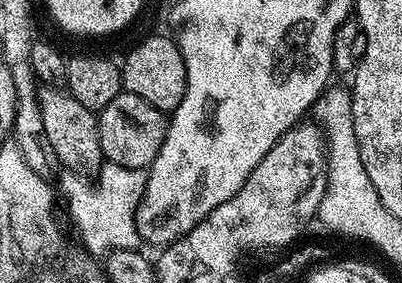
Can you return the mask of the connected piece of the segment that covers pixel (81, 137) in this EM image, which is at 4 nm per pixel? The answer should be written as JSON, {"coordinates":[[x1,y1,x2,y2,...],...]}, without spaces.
{"coordinates":[[43,87,39,93,39,104,41,122,45,124,45,139,49,141,56,160,62,166,64,163,70,174,94,176,105,163,96,112,85,109,85,105,81,105,81,101,74,99,63,87]]}

